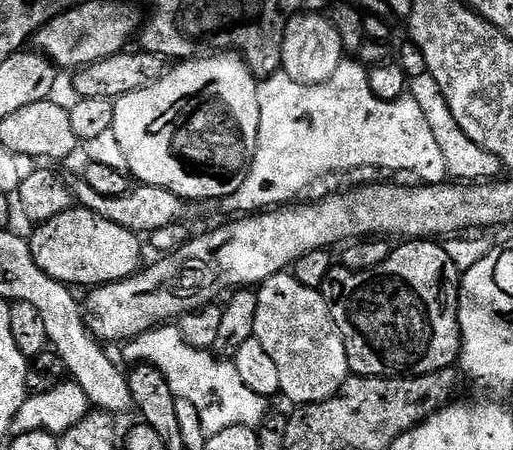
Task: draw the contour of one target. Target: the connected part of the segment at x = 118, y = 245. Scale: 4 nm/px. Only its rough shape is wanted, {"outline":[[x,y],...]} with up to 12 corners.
{"outline":[[71,208],[28,234],[32,260],[71,288],[143,269],[143,239]]}

